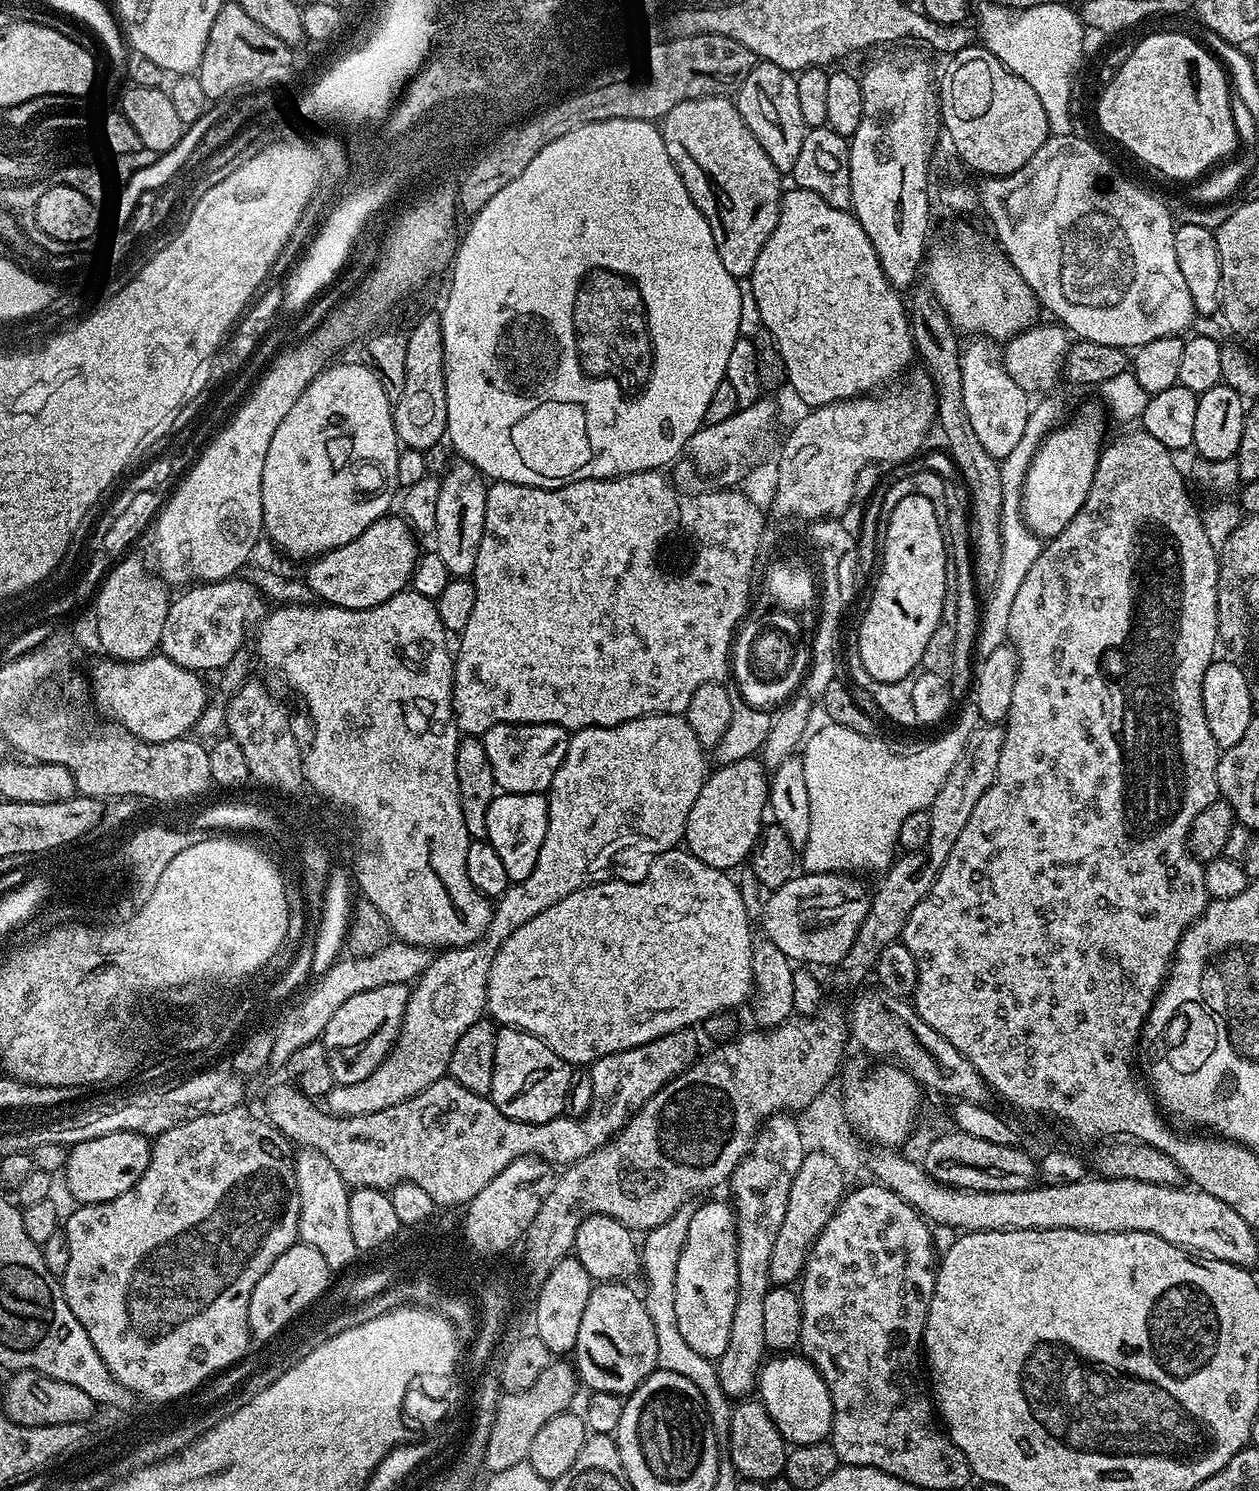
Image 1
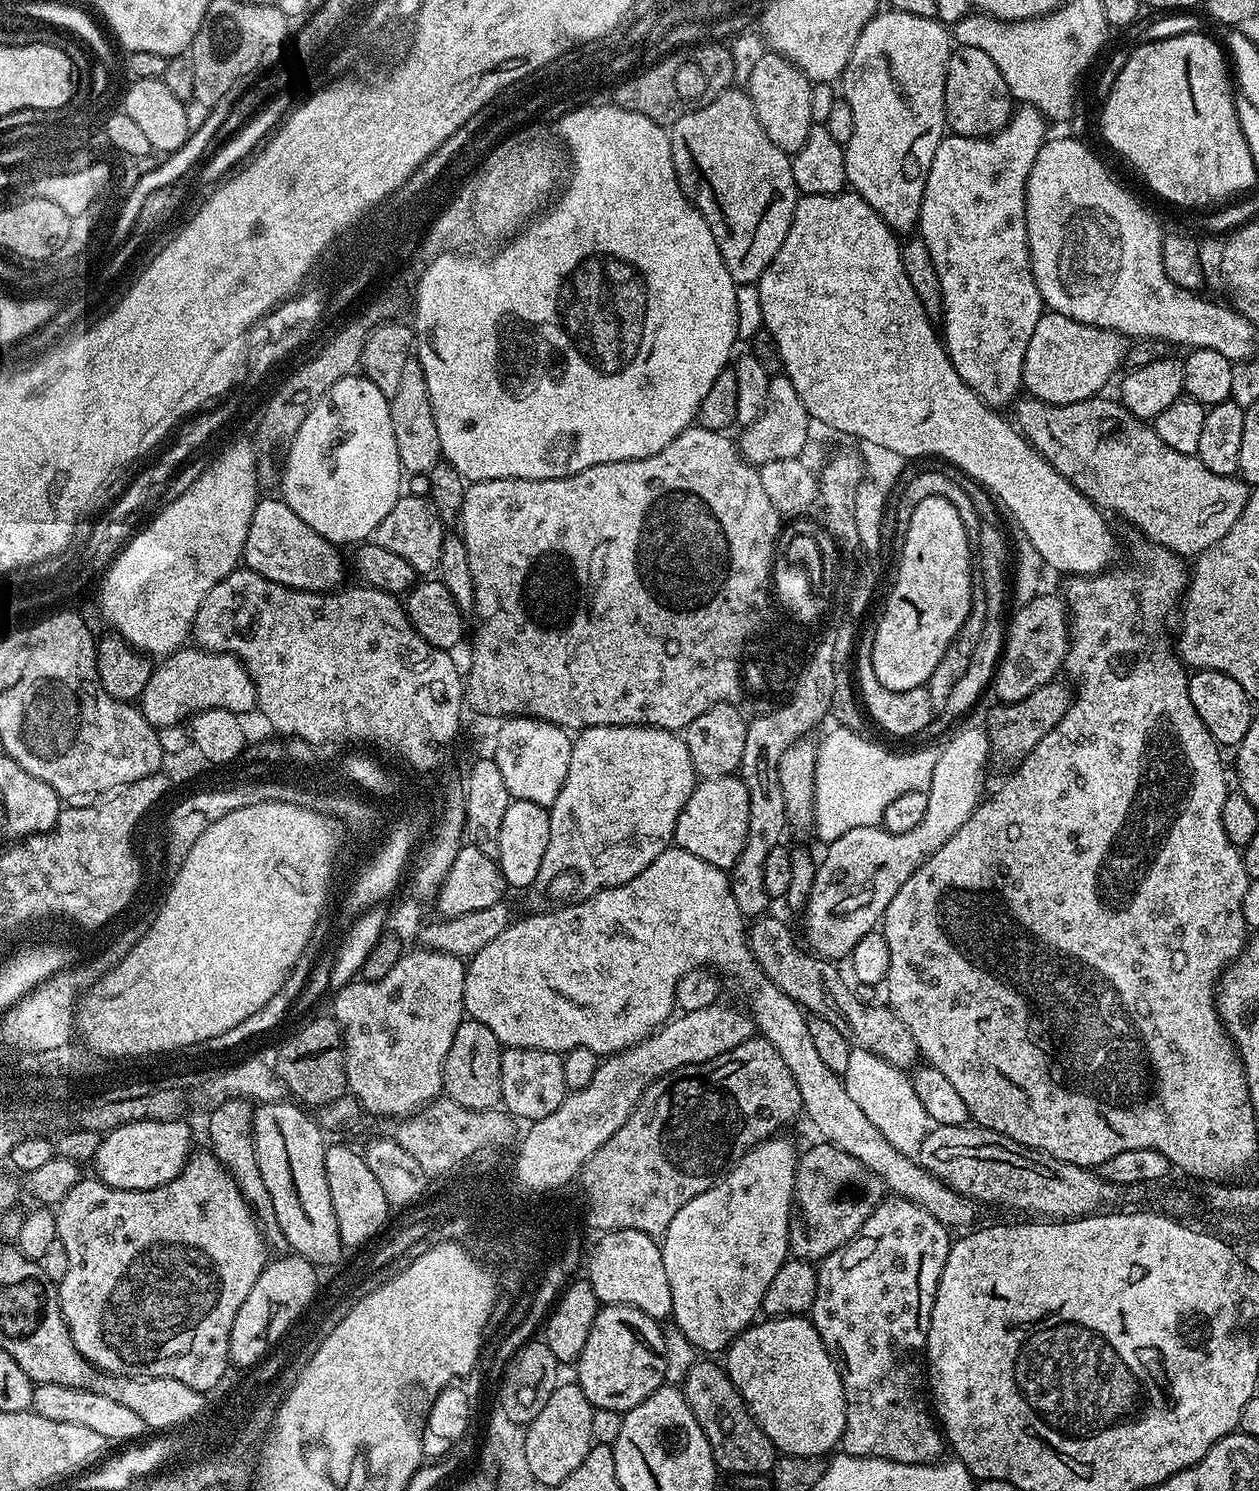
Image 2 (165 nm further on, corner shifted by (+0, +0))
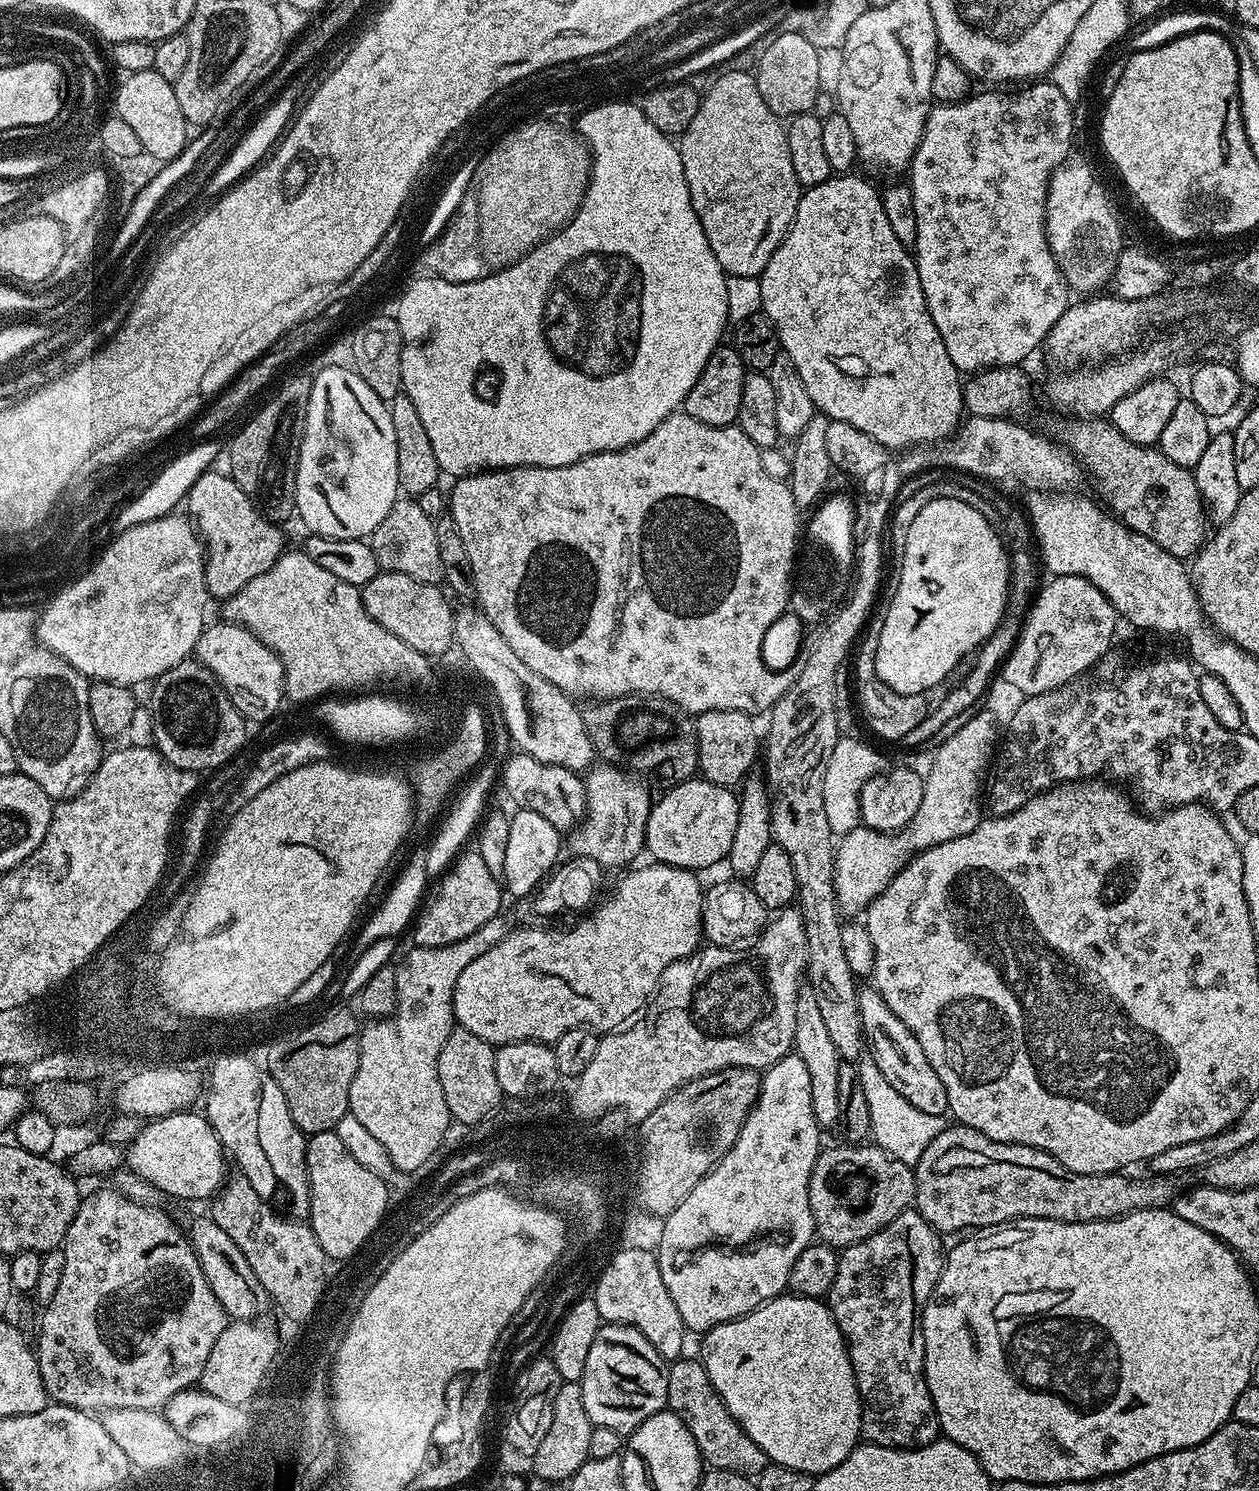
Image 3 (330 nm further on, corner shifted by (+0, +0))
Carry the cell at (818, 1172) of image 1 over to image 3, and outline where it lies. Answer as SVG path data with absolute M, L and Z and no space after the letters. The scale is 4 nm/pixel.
M843 1146L844 1148L828 1148L825 1147L819 1158L816 1160L814 1170L810 1174L810 1210L814 1214L814 1226L816 1227L816 1236L819 1243L829 1244L832 1248L843 1250L849 1248L852 1244L862 1242L866 1238L870 1238L870 1234L874 1234L879 1228L885 1228L890 1222L894 1222L894 1218L898 1218L898 1214L909 1211L913 1207L916 1199L916 1173L910 1165L903 1164L898 1158L892 1157L888 1152L877 1146Z

